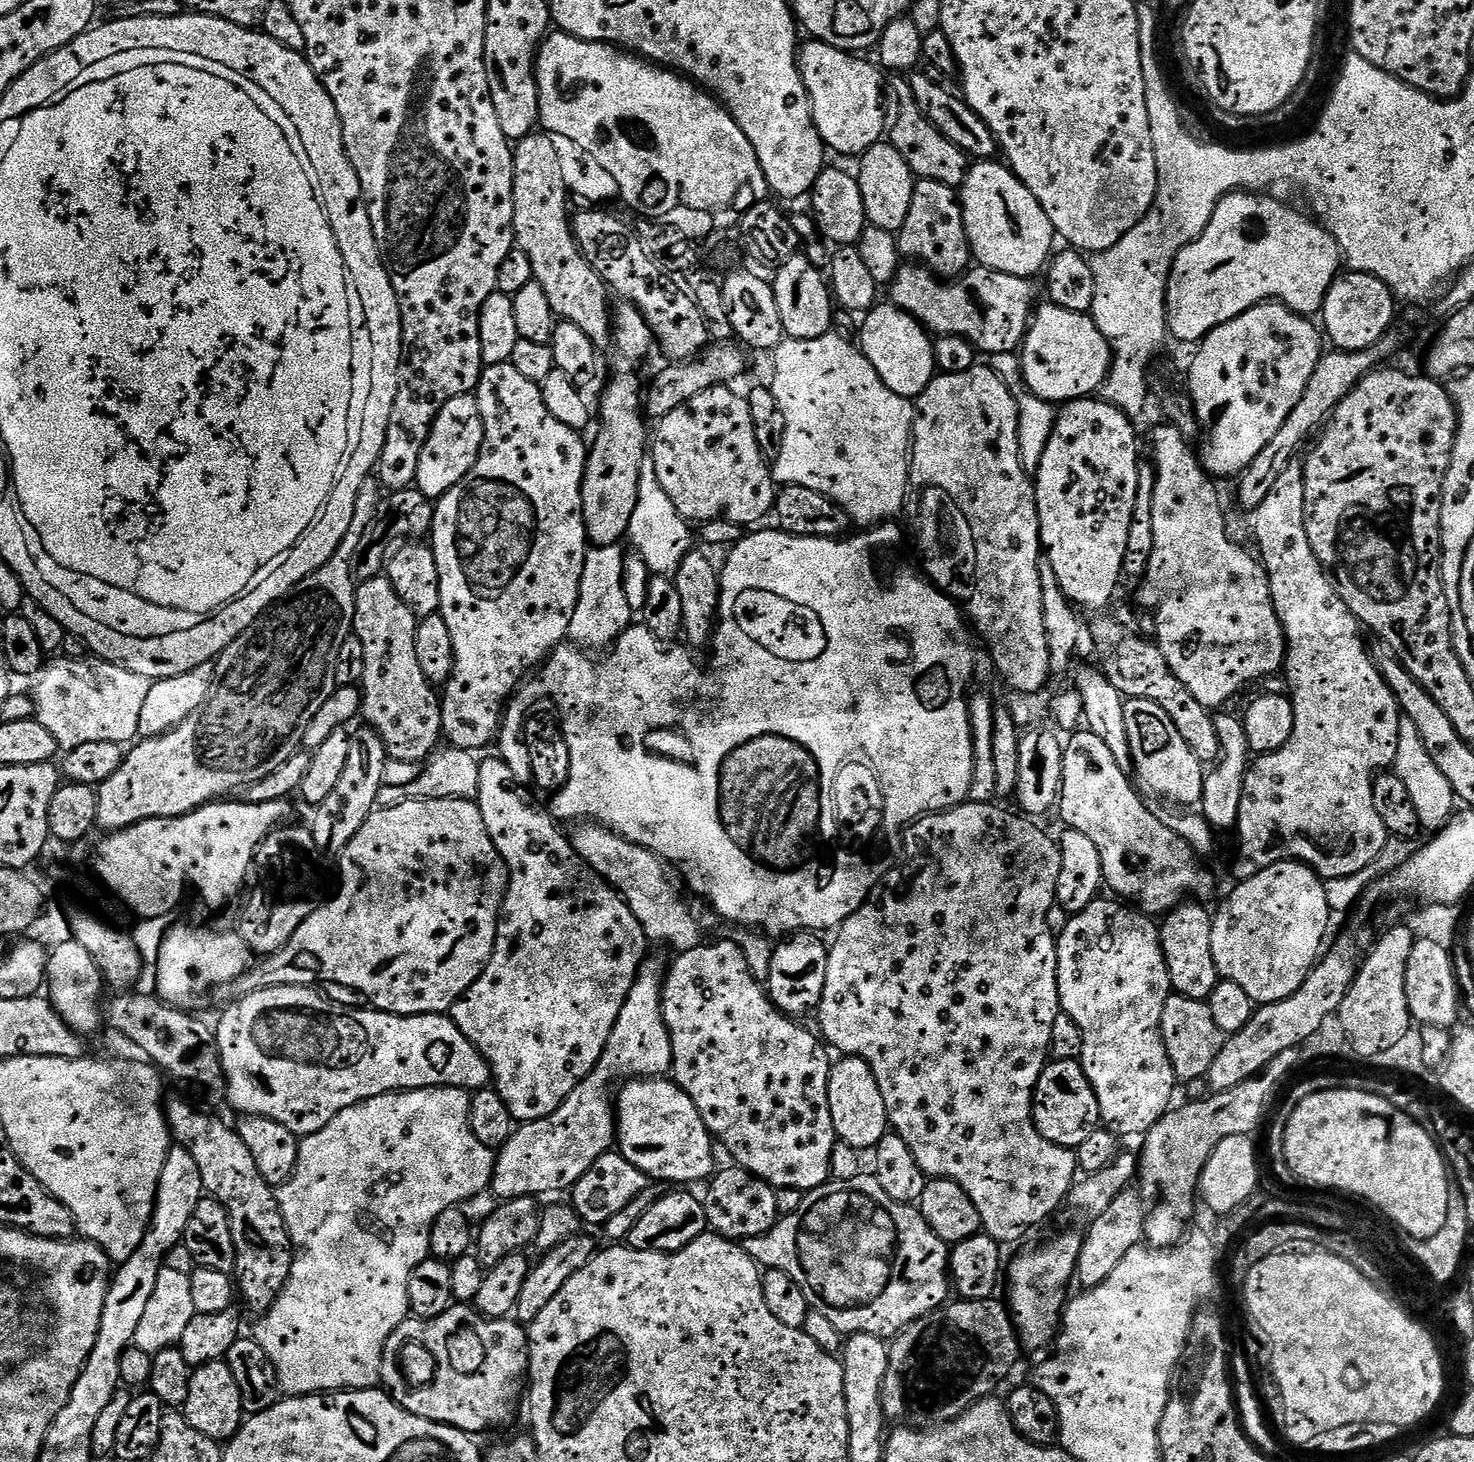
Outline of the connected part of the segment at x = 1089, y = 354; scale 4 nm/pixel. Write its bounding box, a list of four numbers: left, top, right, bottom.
[1018,302,1112,406]

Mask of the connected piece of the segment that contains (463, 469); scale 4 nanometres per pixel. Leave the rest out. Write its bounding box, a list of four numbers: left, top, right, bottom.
[414,395,483,500]

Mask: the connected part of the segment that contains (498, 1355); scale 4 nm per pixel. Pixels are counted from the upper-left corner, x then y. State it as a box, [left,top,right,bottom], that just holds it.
[378,1302,528,1434]

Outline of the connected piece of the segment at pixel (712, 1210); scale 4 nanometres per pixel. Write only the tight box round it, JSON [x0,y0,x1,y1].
[702,1167,781,1242]

